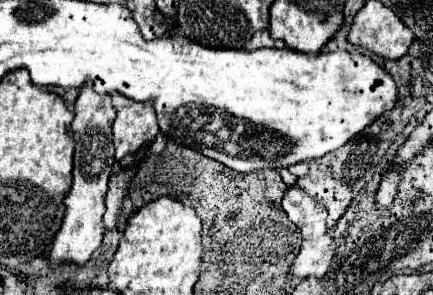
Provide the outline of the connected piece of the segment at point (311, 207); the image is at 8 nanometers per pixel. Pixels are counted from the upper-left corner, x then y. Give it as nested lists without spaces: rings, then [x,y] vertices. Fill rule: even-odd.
[[[298,186],[286,190],[284,200],[282,200],[282,208],[288,214],[290,222],[294,222],[298,226],[298,230],[302,232],[302,248],[298,258],[294,260],[292,268],[290,268],[290,276],[298,276],[298,278],[324,278],[328,268],[330,268],[330,260],[334,256],[334,242],[332,236],[326,230],[326,208],[312,200],[308,194],[304,194]]]

